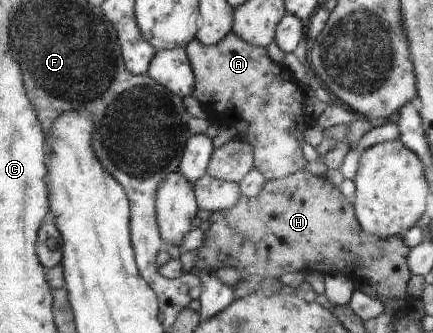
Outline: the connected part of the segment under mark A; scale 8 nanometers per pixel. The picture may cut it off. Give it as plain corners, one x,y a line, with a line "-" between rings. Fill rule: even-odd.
230,33
222,42
208,47
204,47
199,41
193,39
186,47
186,51
188,52
189,60
192,61
193,72
196,73
196,90
194,95
202,106
202,109
206,112
206,115
208,116
207,120
211,124
216,124
219,128
224,125
227,128
235,128
237,130
237,135
235,137
246,140
250,144
250,147
253,149
252,161
254,168
264,176
266,181
285,178
289,175
297,174
299,171
306,170
308,161
305,159
301,149
301,144
304,141
303,133
305,133
307,128
314,125
318,119
312,114
306,113
306,110
304,109
304,100
306,97
303,97
301,87
297,85
297,81
293,81
293,77
291,77
291,73
289,73
290,70
287,69
285,65
277,65
277,63
273,63
265,47
253,46
252,44
246,43
235,33

